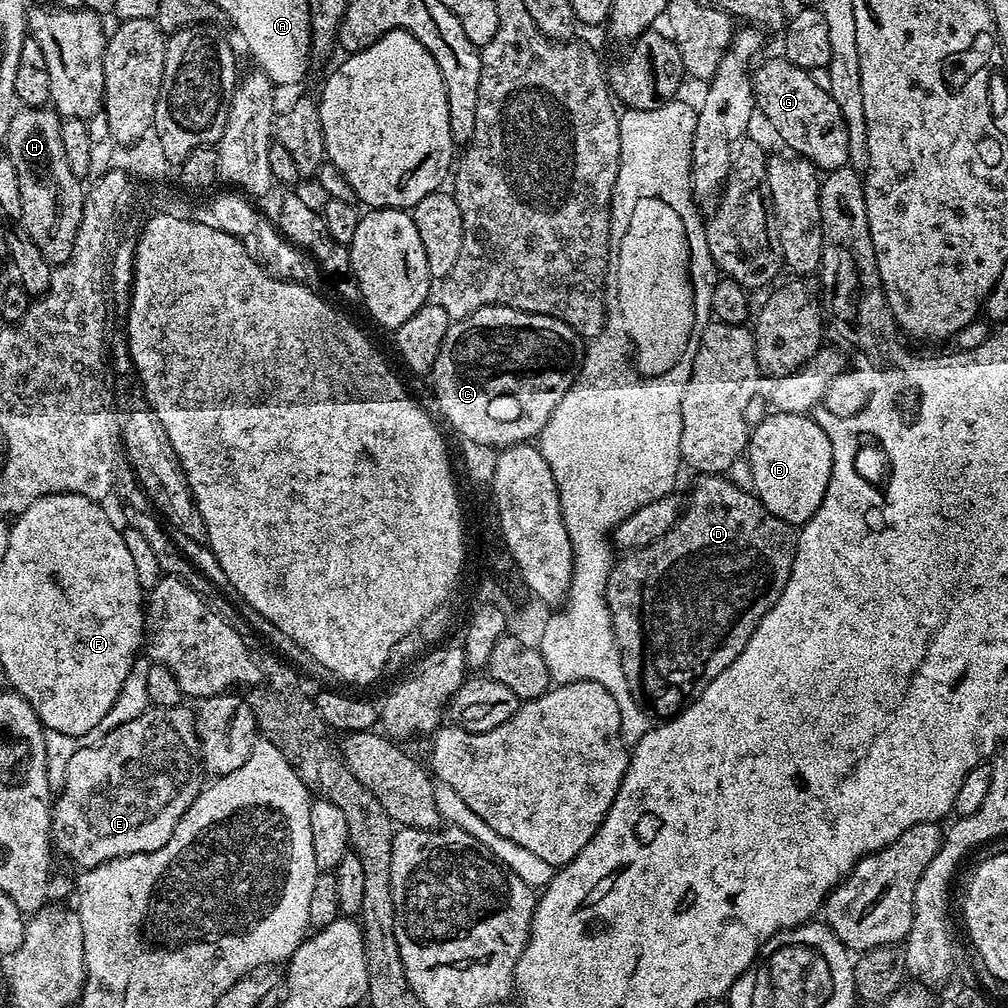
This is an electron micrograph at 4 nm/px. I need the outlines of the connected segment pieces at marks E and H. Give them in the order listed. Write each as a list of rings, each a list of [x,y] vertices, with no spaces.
[[[186,708],[146,711],[107,732],[95,747],[80,749],[70,758],[65,785],[58,790],[52,806],[52,842],[59,855],[61,852],[77,860],[79,867],[87,870],[108,860],[132,856],[135,852],[153,852],[166,846],[170,834],[174,834],[174,826],[178,826],[182,814],[190,810],[202,787],[196,722],[193,713],[188,713]]]
[[[21,107],[10,122],[10,134],[6,138],[6,154],[18,170],[18,191],[22,194],[22,210],[18,217],[34,238],[42,258],[54,266],[66,262],[74,250],[74,238],[82,222],[82,206],[86,191],[81,177],[70,170],[66,162],[66,149],[62,147],[61,117],[51,107]]]

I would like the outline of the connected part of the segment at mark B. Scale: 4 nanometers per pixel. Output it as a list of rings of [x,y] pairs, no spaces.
[[[773,411],[773,416],[768,416],[760,425],[751,429],[748,437],[748,447],[746,449],[746,461],[748,460],[748,472],[752,475],[752,484],[750,483],[751,491],[758,499],[766,506],[766,510],[770,510],[770,514],[774,514],[778,518],[782,518],[782,522],[793,526],[802,526],[813,516],[818,510],[818,506],[822,506],[822,498],[826,494],[826,486],[830,482],[830,474],[832,473],[832,443],[826,434],[823,423],[818,419],[811,420],[813,417],[802,413],[786,413]]]

